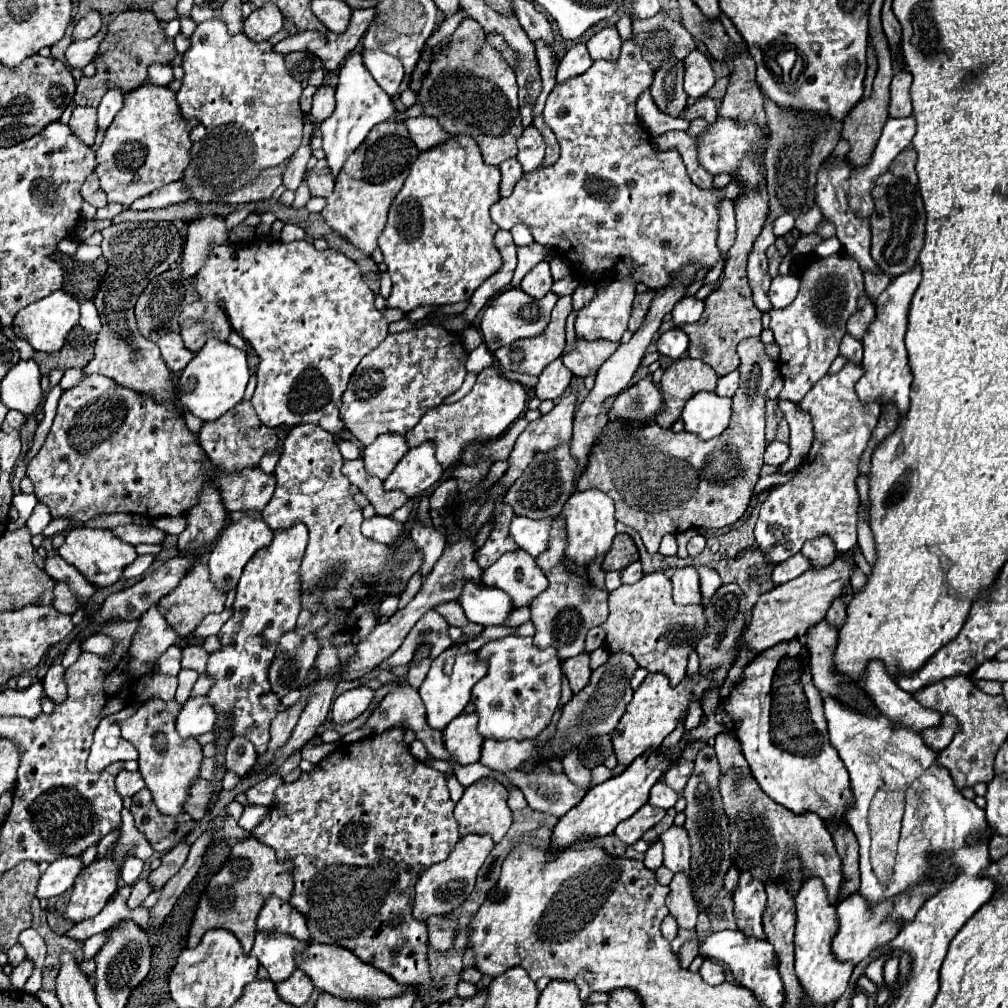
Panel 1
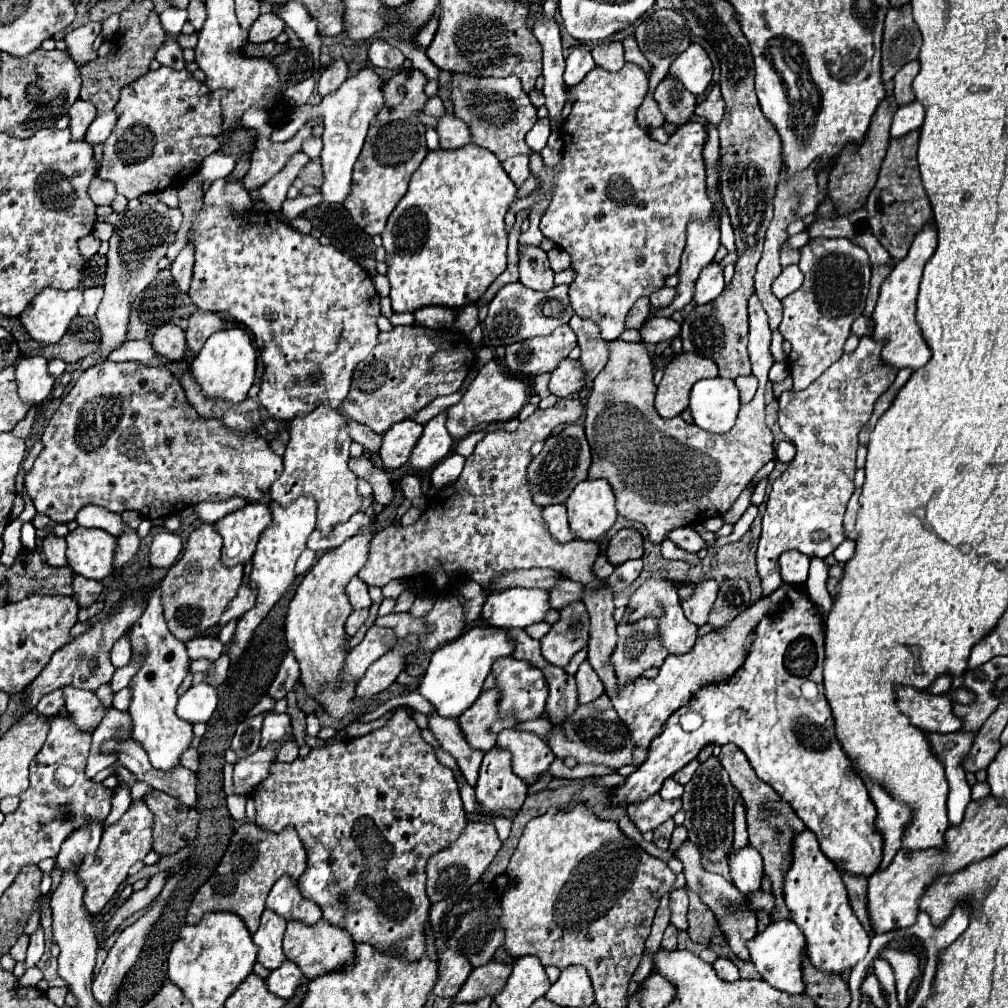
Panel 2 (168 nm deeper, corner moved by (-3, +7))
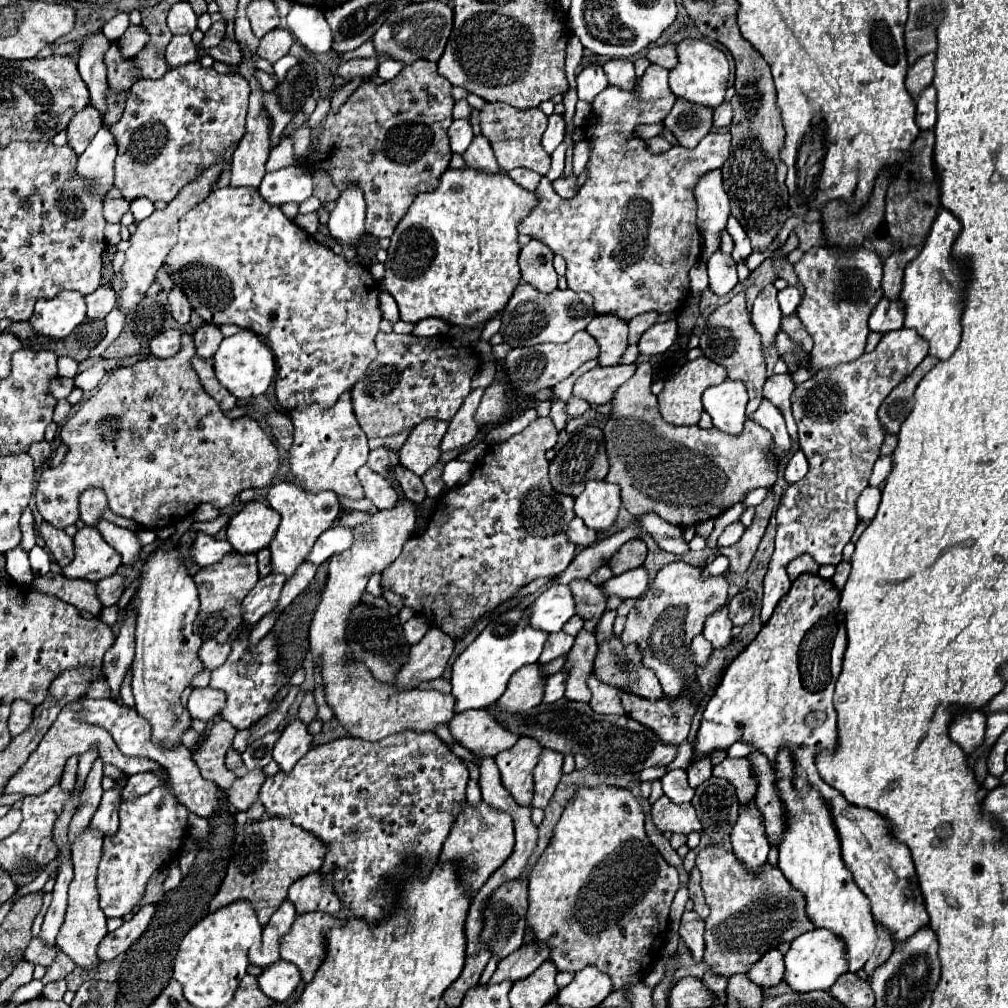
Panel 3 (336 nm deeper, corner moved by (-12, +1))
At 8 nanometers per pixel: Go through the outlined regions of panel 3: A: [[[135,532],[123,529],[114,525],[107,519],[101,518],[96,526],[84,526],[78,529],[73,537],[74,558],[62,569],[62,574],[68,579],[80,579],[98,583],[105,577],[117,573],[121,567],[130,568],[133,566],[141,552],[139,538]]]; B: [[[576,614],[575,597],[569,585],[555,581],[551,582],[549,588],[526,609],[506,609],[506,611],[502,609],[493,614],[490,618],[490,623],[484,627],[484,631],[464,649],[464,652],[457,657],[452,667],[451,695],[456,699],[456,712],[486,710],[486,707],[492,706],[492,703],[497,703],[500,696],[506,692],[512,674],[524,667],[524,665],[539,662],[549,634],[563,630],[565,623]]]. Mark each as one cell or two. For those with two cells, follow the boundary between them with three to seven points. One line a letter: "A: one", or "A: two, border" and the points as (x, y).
A: two, border (95, 526), (99, 534), (120, 556), (122, 566)
B: two, border (528, 608), (528, 621), (534, 627), (549, 633)

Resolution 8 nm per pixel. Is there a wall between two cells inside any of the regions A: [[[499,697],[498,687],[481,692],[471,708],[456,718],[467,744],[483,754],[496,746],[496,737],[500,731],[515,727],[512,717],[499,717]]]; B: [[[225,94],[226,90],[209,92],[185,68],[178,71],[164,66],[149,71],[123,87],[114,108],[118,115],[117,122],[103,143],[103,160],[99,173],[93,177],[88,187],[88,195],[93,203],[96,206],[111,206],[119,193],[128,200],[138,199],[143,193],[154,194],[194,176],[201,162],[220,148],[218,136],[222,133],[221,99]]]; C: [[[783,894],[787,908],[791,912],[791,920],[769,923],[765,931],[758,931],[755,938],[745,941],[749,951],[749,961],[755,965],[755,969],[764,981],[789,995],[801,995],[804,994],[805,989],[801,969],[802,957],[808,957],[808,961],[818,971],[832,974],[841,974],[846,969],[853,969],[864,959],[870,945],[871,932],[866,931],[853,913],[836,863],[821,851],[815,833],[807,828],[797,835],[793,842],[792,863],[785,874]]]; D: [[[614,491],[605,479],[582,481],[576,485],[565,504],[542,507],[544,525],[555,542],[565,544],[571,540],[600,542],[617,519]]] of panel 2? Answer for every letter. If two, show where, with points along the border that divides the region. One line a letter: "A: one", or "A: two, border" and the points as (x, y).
A: one
B: two, border (97, 176), (110, 181), (118, 193)
C: two, border (792, 919), (803, 935), (805, 955)
D: two, border (564, 504), (568, 526), (574, 539)

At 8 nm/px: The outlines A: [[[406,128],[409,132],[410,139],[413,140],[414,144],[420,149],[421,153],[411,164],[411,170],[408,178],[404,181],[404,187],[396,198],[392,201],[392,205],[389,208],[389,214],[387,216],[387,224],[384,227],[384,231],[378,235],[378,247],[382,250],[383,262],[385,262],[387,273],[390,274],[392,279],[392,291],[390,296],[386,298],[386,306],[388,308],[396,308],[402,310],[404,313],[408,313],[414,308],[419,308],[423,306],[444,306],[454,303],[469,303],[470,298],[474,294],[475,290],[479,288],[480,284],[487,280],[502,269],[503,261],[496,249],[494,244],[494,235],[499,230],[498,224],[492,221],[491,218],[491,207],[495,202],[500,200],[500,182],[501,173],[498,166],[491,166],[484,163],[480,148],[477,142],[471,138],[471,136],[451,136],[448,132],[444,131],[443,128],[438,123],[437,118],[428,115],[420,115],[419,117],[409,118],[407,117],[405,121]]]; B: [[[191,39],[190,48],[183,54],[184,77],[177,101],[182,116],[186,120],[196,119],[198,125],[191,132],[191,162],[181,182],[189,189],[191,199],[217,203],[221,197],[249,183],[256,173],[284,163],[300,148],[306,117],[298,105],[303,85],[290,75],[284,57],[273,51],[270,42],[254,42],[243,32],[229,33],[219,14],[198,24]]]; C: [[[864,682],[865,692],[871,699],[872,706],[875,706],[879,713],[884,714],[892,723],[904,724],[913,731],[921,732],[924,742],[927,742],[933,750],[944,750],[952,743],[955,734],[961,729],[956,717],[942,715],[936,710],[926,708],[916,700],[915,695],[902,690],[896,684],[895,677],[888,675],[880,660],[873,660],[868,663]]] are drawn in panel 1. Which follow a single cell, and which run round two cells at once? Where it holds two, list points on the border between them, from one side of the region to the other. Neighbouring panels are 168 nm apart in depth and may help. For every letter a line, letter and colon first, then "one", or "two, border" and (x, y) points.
A: two, border (451, 136), (445, 142), (421, 151)
B: one
C: two, border (943, 715), (942, 722), (938, 726), (920, 731)

